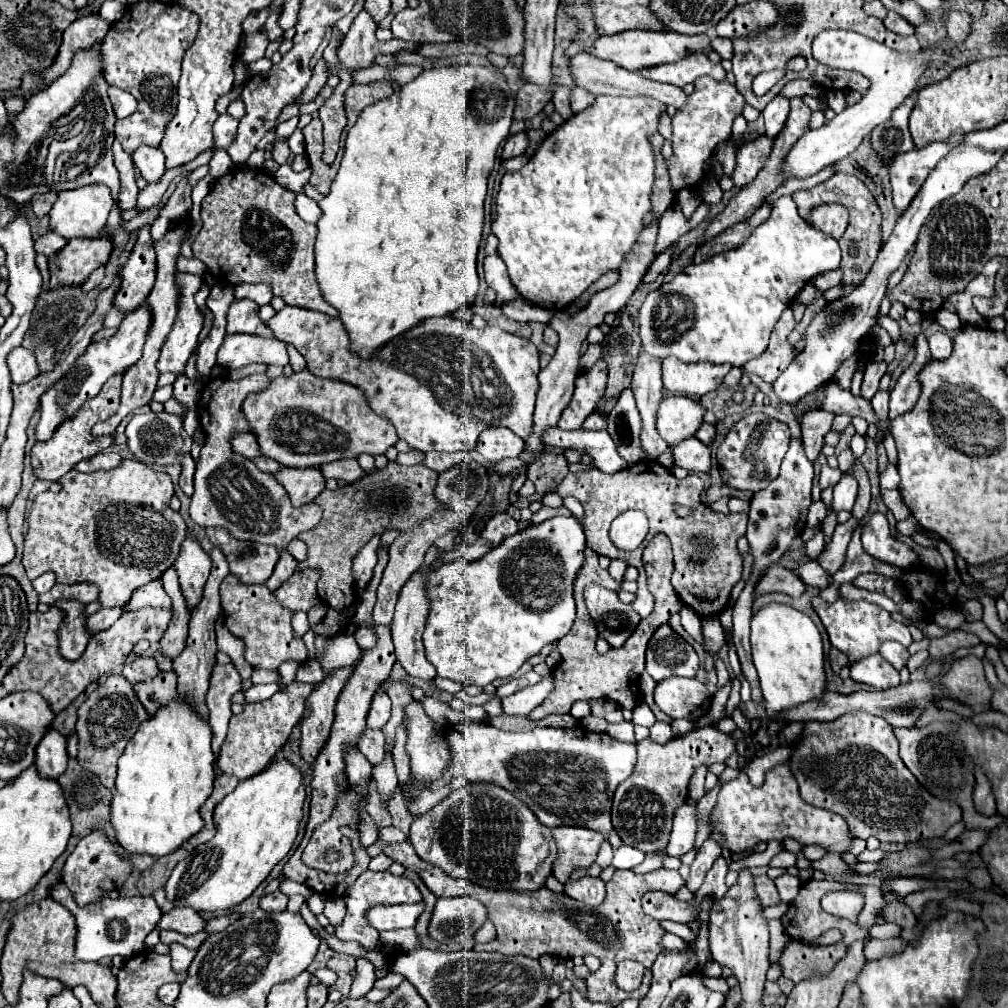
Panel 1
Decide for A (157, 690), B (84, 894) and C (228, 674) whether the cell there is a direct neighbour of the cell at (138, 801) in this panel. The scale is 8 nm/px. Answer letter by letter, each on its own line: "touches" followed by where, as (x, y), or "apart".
A: touches (164, 706)
B: touches (121, 851)
C: touches (211, 738)

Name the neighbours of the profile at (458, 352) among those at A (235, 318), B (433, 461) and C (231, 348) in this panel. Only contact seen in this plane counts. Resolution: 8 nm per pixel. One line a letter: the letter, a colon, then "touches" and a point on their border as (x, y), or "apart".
A: touches (268, 327)
B: touches (446, 451)
C: touches (279, 340)

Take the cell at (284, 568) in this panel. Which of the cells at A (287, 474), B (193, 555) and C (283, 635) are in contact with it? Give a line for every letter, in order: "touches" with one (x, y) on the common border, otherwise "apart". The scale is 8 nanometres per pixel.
A: apart
B: apart
C: touches (268, 589)

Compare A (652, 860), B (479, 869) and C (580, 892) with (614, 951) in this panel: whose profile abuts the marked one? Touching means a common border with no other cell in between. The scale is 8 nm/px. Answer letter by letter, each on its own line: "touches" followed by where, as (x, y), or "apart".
A: touches (647, 871)
B: touches (464, 878)
C: touches (586, 902)

